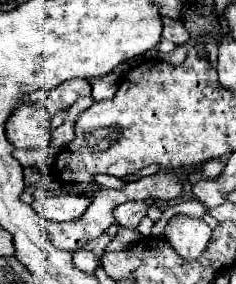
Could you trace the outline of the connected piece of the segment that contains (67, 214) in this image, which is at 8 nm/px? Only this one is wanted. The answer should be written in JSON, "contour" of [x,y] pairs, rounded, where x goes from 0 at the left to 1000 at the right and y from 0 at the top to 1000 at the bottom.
{"contour":[[[148,669],[140,690],[148,690],[140,739],[157,739],[165,761],[208,768],[225,782],[318,775],[352,761],[369,725],[386,718],[377,697],[318,683],[208,683],[191,669]]]}

